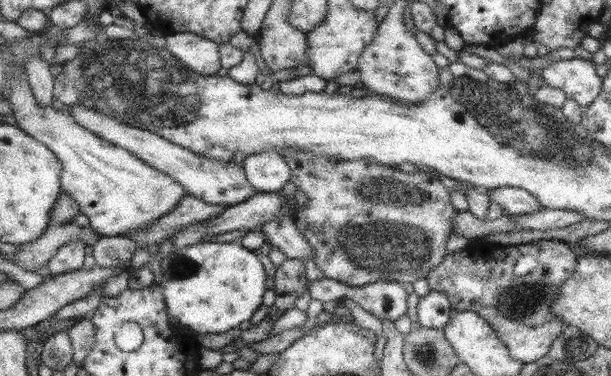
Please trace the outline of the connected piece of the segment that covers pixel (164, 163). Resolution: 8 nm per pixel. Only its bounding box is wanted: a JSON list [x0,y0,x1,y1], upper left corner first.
[69,103,255,205]

